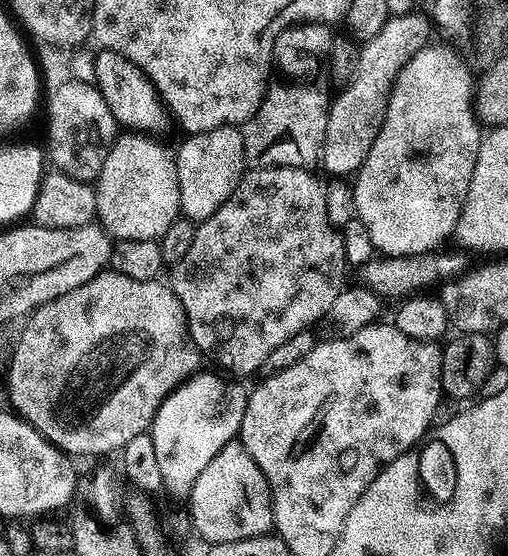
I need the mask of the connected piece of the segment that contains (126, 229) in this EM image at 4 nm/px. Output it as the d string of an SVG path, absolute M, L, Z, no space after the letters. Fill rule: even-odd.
M137 130L122 131L109 148L107 158L103 162L103 170L97 175L96 219L114 241L127 238L160 241L163 230L167 230L167 226L171 226L171 222L175 222L181 216L177 161L171 148L152 138L152 135L142 134Z

